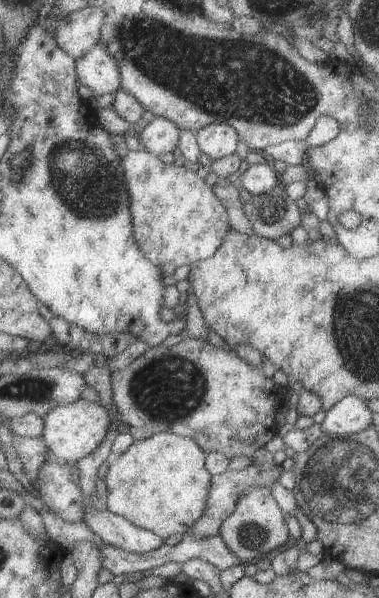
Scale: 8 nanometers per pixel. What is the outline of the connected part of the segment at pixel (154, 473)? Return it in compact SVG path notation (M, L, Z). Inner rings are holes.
M168 431L168 433L160 432L154 434L153 436L148 437L148 439L135 440L122 455L119 455L117 458L112 458L107 475L104 479L107 487L107 496L106 500L103 501L103 504L106 505L106 508L110 513L121 515L124 519L128 519L134 527L138 527L138 529L145 529L146 531L152 531L152 533L155 533L163 540L175 533L185 534L190 530L190 527L192 527L192 525L194 525L196 521L202 517L202 513L204 509L206 509L206 499L208 499L210 481L213 475L210 475L210 472L206 469L205 461L206 452L202 451L202 448L198 445L198 443L190 437L172 435L172 433Z

